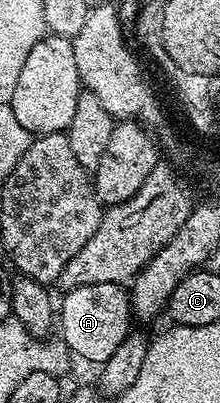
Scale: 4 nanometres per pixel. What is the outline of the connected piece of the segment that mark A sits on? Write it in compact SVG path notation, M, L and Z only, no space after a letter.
M85 284L81 288L73 288L62 295L63 303L57 306L57 330L76 359L84 358L87 362L104 364L113 352L127 340L132 329L131 295L120 284Z

